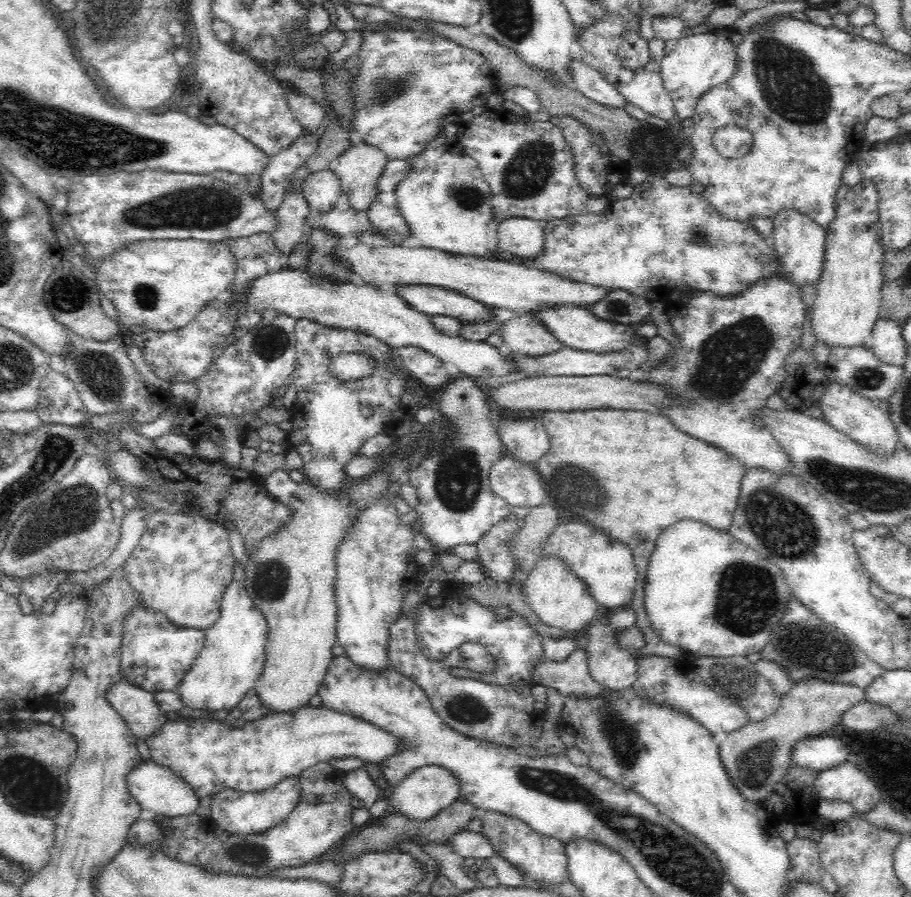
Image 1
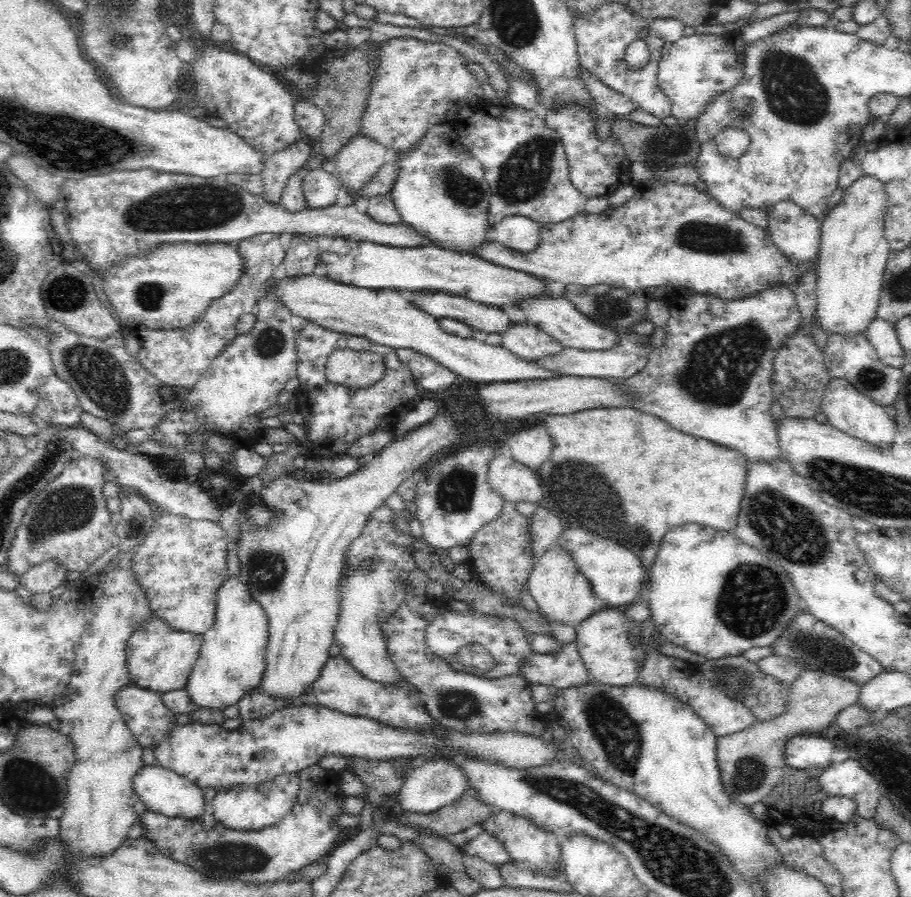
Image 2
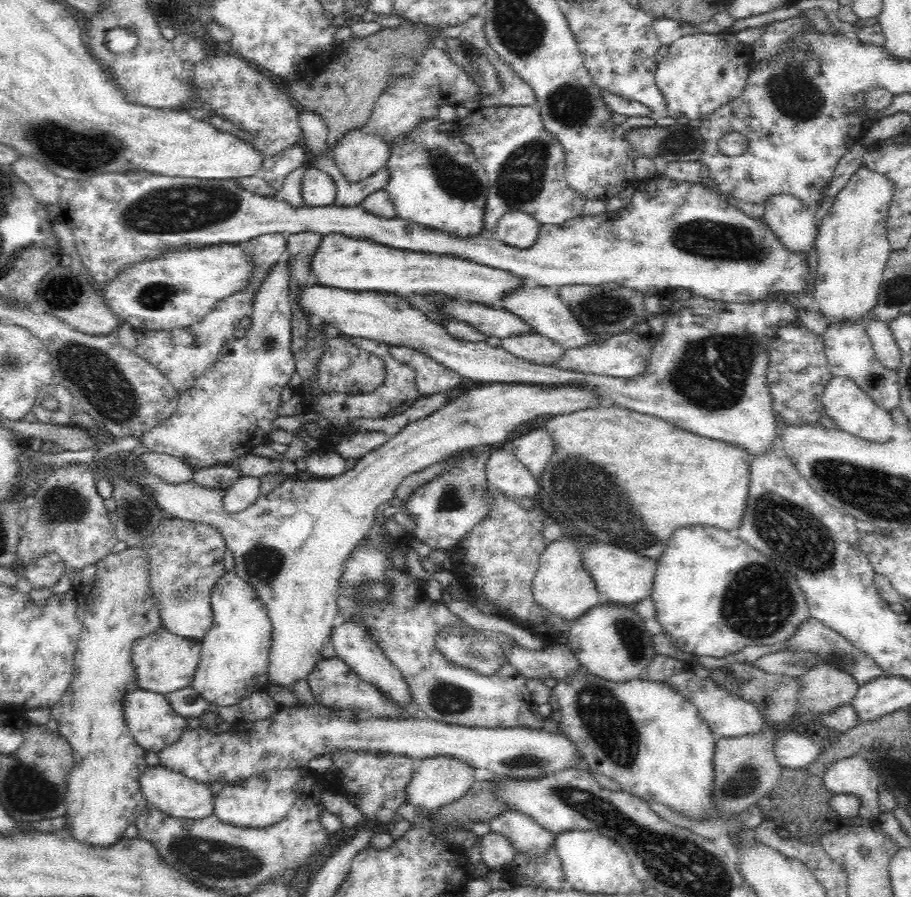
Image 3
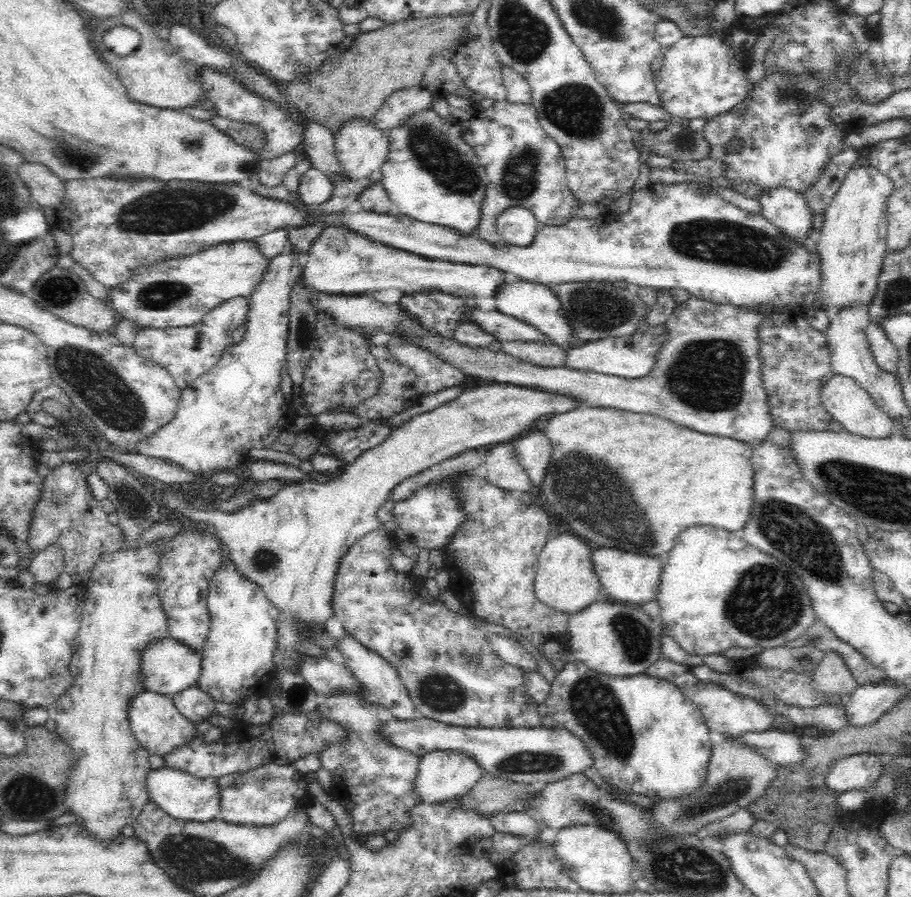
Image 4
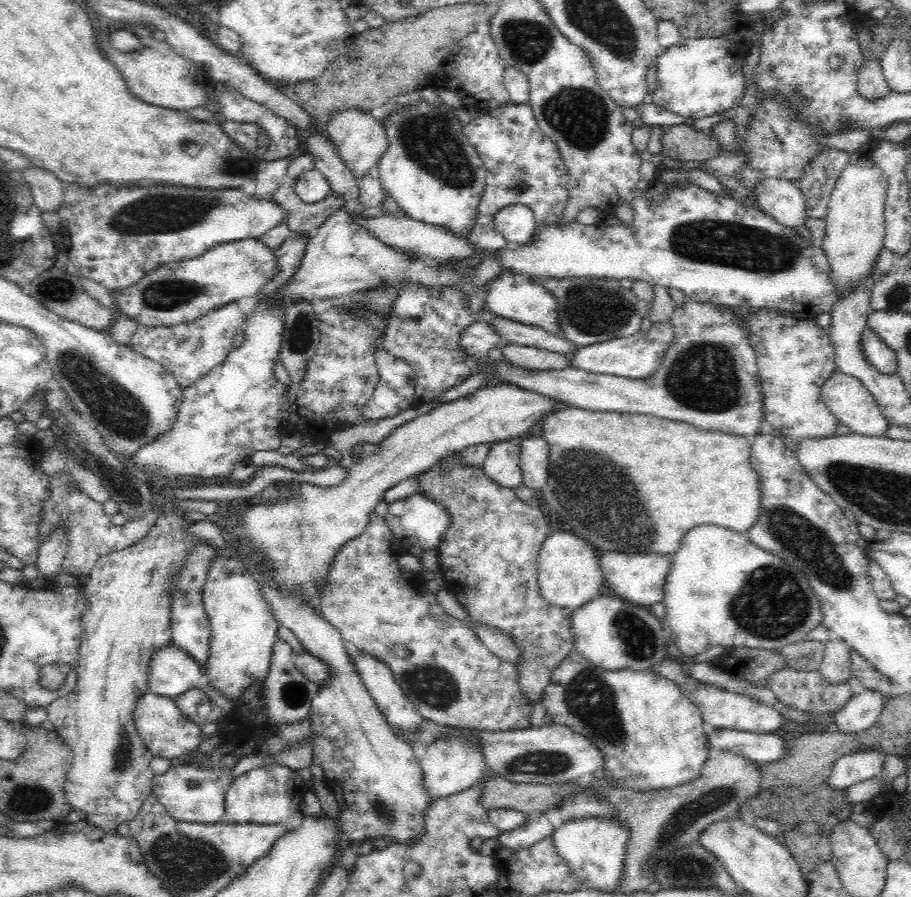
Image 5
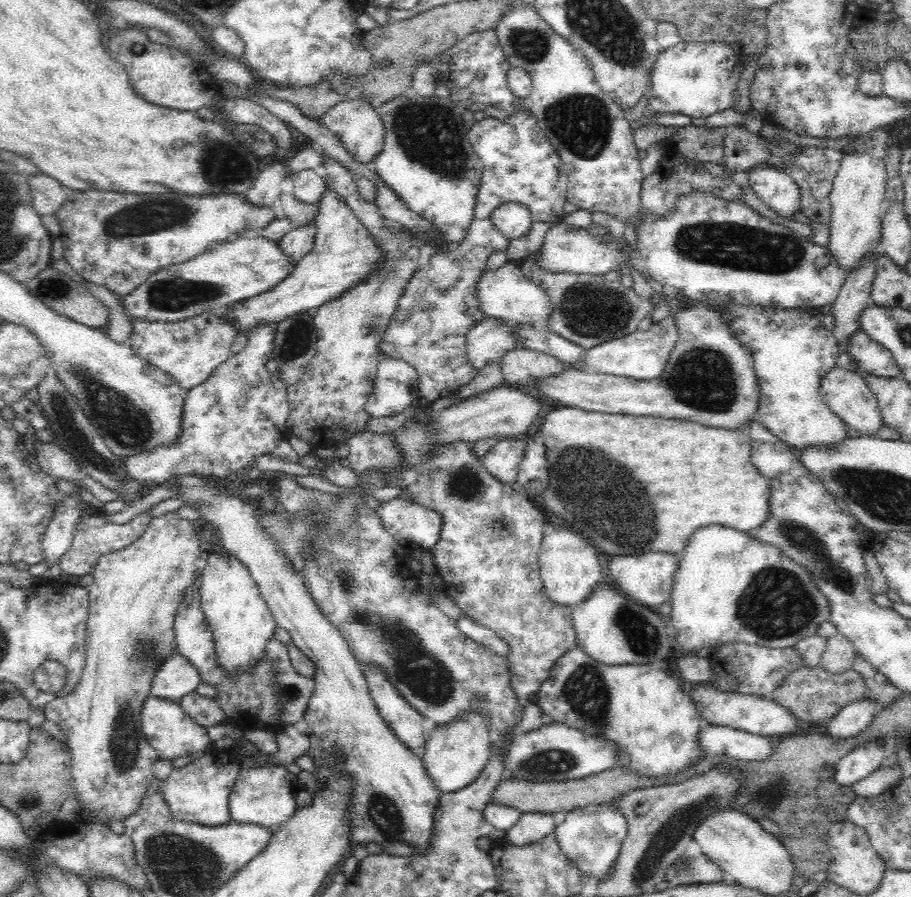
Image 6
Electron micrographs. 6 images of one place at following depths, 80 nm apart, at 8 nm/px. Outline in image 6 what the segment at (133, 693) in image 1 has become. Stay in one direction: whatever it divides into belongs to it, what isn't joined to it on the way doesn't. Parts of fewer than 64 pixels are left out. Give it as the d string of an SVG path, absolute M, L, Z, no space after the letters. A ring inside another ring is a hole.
M148 696L140 710L140 727L148 743L160 759L173 762L176 758L188 756L192 752L202 752L212 740L206 733L206 727L200 726L181 709L178 701L170 701Z

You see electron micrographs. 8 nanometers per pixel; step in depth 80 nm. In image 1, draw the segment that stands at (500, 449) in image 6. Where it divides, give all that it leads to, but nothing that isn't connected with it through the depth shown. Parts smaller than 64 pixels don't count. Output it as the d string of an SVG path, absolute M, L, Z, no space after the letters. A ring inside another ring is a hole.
M512 456L501 458L492 466L489 472L489 483L494 494L504 499L510 508L526 508L529 511L542 505L546 498L546 490L542 487L542 480L535 466L520 462Z

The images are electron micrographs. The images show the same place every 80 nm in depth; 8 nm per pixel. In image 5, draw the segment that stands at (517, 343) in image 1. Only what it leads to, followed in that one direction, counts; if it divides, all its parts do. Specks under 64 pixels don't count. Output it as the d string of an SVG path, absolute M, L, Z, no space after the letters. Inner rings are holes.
M507 343L502 350L503 358L512 366L518 368L560 370L569 366L569 356L551 350L544 350L537 346Z

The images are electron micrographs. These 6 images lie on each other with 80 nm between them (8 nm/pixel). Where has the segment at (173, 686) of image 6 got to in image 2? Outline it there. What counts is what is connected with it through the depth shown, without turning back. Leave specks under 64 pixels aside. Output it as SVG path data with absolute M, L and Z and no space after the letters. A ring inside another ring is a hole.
M150 614L144 618L141 626L135 628L126 642L125 662L130 685L159 695L184 689L188 674L199 658L202 644L202 635L174 630L160 617Z

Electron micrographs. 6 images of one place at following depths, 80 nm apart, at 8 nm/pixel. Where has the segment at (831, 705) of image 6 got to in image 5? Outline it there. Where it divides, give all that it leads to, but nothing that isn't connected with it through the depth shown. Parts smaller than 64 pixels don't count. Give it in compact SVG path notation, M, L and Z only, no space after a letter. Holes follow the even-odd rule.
M790 668L778 670L766 676L767 688L774 693L776 699L790 708L806 710L814 714L822 712L838 712L853 696L847 684L831 686L827 684L818 671L796 671Z

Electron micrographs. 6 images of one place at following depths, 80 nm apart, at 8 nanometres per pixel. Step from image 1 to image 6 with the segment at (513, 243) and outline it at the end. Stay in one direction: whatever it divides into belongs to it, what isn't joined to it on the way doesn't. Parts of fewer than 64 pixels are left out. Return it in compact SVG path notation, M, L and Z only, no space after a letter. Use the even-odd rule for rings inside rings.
M508 203L494 210L492 214L492 223L508 239L518 240L525 238L533 221L530 210L518 203Z

